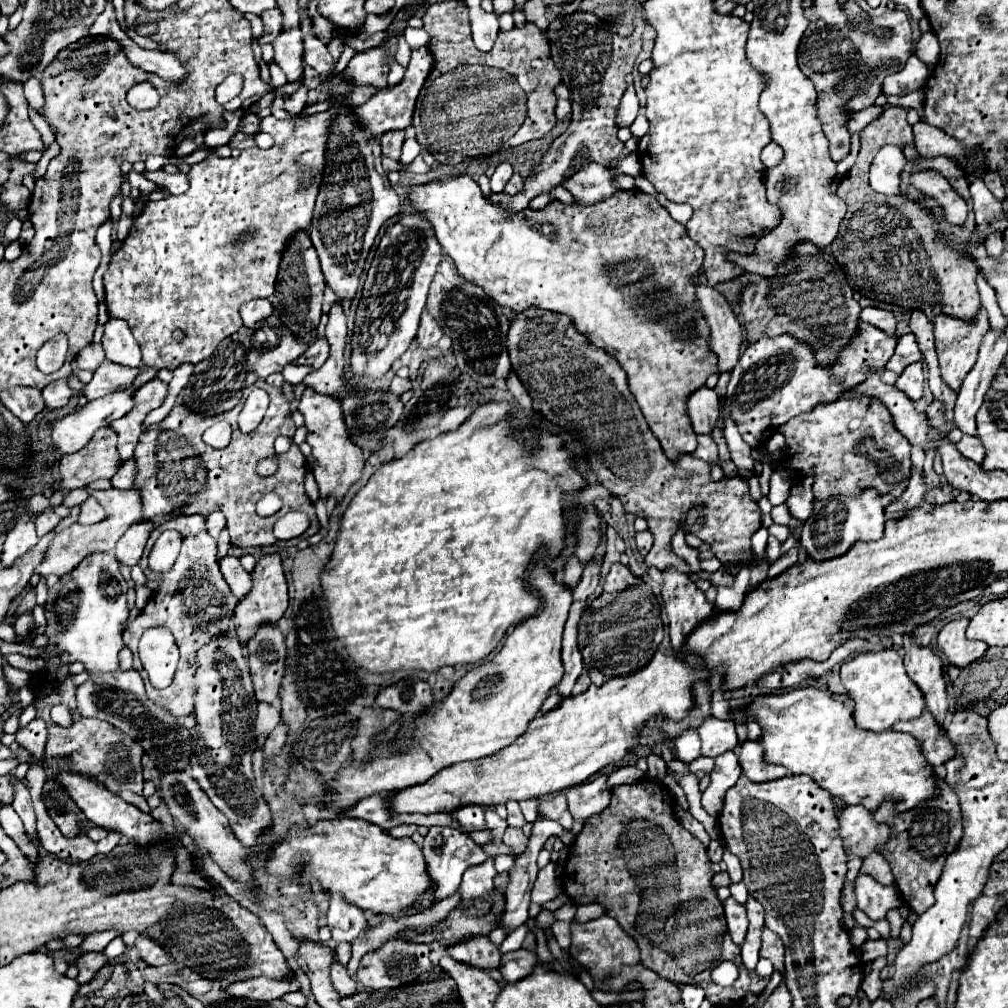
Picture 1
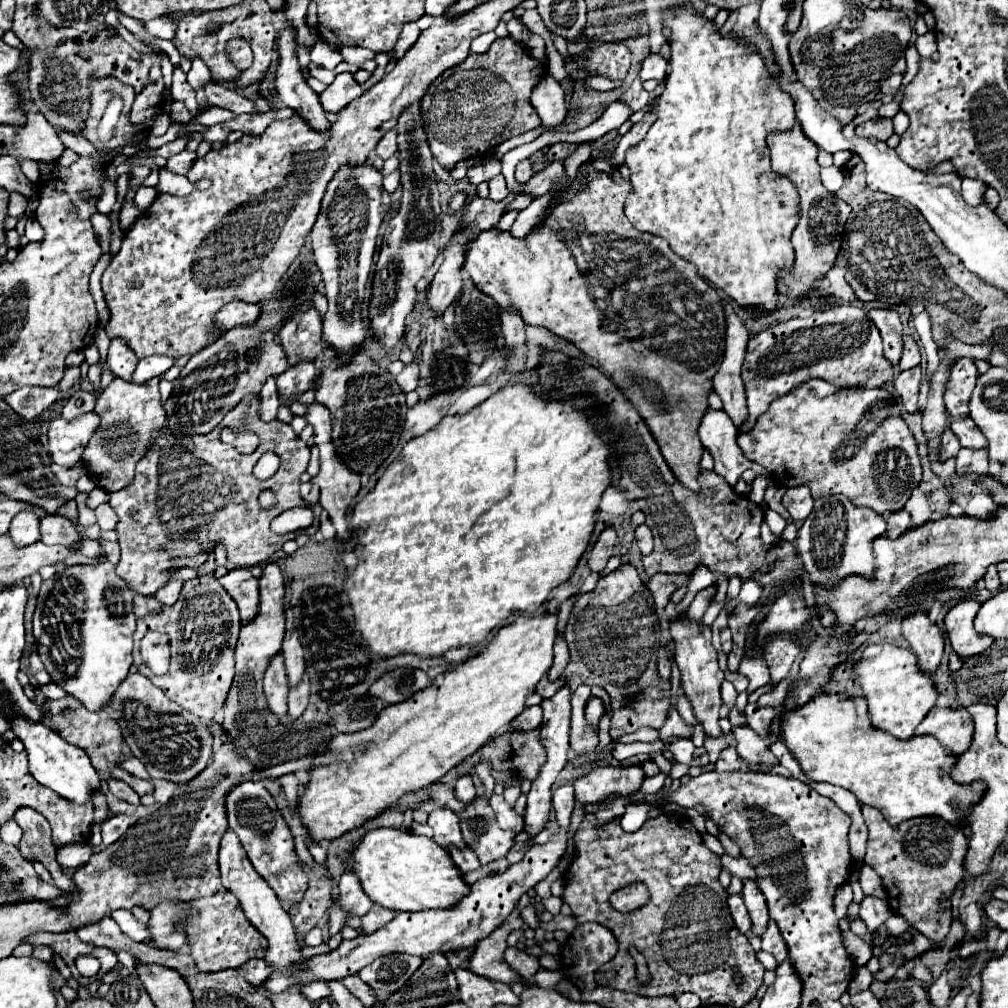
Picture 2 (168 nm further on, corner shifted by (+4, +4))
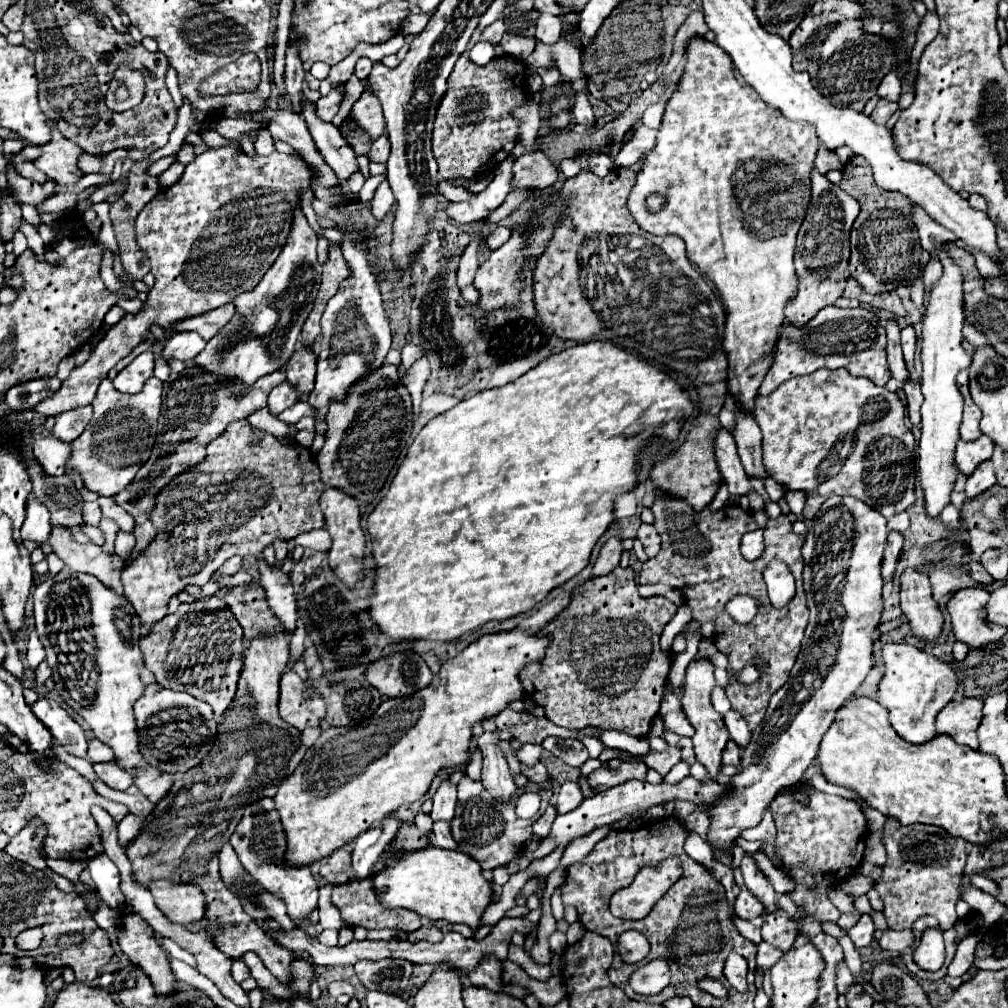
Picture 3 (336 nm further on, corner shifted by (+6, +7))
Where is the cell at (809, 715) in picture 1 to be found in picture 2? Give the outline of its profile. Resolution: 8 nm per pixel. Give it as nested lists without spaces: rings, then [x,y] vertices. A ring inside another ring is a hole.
[[[822,693],[794,711],[784,711],[782,739],[808,779],[852,791],[862,805],[882,811],[890,825],[922,815],[938,815],[958,825],[970,805],[984,793],[982,783],[966,787],[950,779],[950,767],[956,763],[956,757],[934,737],[894,739],[874,729],[862,697],[844,699],[838,693]]]

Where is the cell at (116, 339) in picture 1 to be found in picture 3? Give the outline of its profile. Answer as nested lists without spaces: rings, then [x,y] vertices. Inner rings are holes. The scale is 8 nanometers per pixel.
[[[152,352],[140,354],[132,364],[128,364],[114,378],[114,388],[118,392],[126,392],[126,394],[140,392],[140,388],[144,388],[146,380],[152,376],[152,368],[154,368],[154,356],[152,356]]]

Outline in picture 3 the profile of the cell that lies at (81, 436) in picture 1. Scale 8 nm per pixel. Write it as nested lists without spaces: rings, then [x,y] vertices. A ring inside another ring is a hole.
[[[54,436],[38,438],[32,444],[36,462],[42,466],[48,476],[62,476],[66,470],[66,462],[70,458],[70,444],[58,442]]]

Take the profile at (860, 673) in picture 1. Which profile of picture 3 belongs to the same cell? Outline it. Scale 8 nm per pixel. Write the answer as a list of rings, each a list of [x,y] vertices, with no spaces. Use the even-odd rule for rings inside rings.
[[[886,644],[882,648],[886,674],[880,680],[878,702],[890,712],[892,728],[912,744],[924,744],[936,736],[936,716],[954,698],[958,686],[958,674],[954,668],[934,654],[926,654],[908,644]]]

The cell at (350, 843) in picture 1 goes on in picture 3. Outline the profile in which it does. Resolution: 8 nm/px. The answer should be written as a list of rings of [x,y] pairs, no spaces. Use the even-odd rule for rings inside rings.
[[[436,846],[418,850],[418,852],[408,852],[400,858],[396,858],[396,856],[388,858],[388,866],[380,874],[374,874],[372,880],[374,880],[376,892],[378,892],[378,900],[386,908],[408,908],[428,920],[446,920],[450,924],[458,922],[458,924],[470,926],[472,930],[478,930],[482,926],[484,910],[494,902],[492,886],[482,876],[482,868],[472,856],[458,852],[458,850],[444,850],[444,848],[436,848]]]

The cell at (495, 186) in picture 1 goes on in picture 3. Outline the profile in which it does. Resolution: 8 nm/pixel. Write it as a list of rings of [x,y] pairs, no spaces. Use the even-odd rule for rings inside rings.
[[[506,158],[494,172],[494,180],[480,192],[476,198],[470,200],[468,208],[458,208],[458,202],[452,202],[446,208],[446,214],[456,224],[472,224],[484,220],[492,210],[496,210],[510,192],[510,178],[512,178],[512,158]]]

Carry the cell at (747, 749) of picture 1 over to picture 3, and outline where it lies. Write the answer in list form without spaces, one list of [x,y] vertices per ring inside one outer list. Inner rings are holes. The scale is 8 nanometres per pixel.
[[[728,710],[728,712],[724,714],[724,724],[726,724],[726,728],[728,728],[732,740],[734,740],[740,748],[746,748],[748,740],[752,740],[752,734],[750,734],[750,730],[748,730],[746,720],[740,716],[740,712]]]

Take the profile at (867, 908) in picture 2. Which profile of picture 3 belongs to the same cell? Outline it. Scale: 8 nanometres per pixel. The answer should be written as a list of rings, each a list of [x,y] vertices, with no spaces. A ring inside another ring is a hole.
[[[864,914],[860,918],[860,922],[854,928],[848,930],[848,936],[850,936],[850,940],[854,942],[856,948],[868,946],[872,942],[872,938],[874,938],[874,922],[872,922],[872,918],[868,914]]]

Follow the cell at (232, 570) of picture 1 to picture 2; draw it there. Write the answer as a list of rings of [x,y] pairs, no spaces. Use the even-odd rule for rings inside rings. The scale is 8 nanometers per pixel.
[[[232,569],[218,581],[238,603],[242,623],[254,619],[258,611],[258,579],[250,573],[250,569]]]

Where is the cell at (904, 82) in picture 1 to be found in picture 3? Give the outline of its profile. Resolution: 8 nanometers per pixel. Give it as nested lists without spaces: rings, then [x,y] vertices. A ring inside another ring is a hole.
[[[888,72],[888,74],[884,76],[884,80],[880,82],[876,94],[878,94],[880,98],[898,102],[898,98],[900,98],[900,86],[902,86],[902,82],[900,82],[898,74],[896,74],[896,72]]]

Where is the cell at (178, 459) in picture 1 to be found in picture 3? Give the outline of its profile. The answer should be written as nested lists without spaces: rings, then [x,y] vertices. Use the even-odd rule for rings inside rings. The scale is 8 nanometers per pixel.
[[[246,420],[230,424],[222,436],[218,436],[216,440],[212,440],[208,444],[208,458],[202,464],[198,464],[198,466],[190,468],[188,472],[180,474],[178,478],[174,478],[174,482],[168,484],[168,488],[164,488],[156,496],[156,508],[152,512],[152,522],[158,530],[158,536],[146,548],[146,552],[140,554],[122,572],[124,594],[130,600],[130,604],[134,606],[136,614],[140,616],[146,634],[152,632],[154,624],[166,616],[166,606],[172,596],[186,590],[186,586],[204,586],[210,580],[210,576],[234,554],[242,556],[244,560],[252,560],[252,558],[260,556],[262,550],[266,546],[270,546],[278,536],[292,540],[302,532],[310,532],[314,528],[324,526],[324,516],[320,512],[318,500],[320,500],[320,492],[324,492],[326,486],[320,480],[316,460],[310,458],[310,450],[304,446],[298,446],[296,442],[286,446],[270,434],[266,434],[264,440],[254,446],[250,442],[252,432],[254,432],[254,428],[250,428]],[[242,470],[246,470],[246,476],[248,476],[244,480],[246,484],[232,484],[232,482],[208,484],[206,482],[212,476],[222,478],[222,474],[232,474],[232,472],[236,474]],[[254,476],[256,476],[256,480],[252,480]],[[248,490],[254,496],[244,496]]]

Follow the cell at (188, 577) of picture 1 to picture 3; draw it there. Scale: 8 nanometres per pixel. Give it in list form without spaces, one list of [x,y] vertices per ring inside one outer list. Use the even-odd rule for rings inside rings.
[[[210,596],[194,604],[180,604],[180,608],[224,608],[224,610],[218,610],[218,614],[192,616],[186,620],[186,624],[182,622],[182,630],[176,630],[176,614],[166,616],[162,622],[154,626],[154,632],[150,636],[144,636],[140,640],[146,668],[150,668],[156,674],[162,686],[174,688],[178,692],[188,692],[200,700],[208,700],[208,704],[212,704],[214,708],[214,714],[222,716],[236,694],[236,686],[240,678],[242,654],[244,654],[244,638],[242,638],[240,626],[236,620],[230,620],[234,616],[218,596]],[[172,622],[176,632],[172,630]],[[224,628],[228,630],[222,634]],[[170,652],[178,656],[178,660],[174,660]]]

